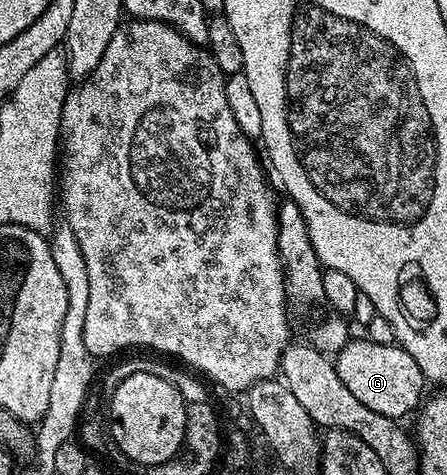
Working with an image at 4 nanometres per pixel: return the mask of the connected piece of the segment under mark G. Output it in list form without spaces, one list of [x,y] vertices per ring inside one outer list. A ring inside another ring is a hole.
[[[349,339],[348,344],[335,355],[334,363],[338,370],[338,376],[342,382],[349,387],[350,394],[358,399],[362,405],[369,407],[376,414],[382,414],[383,417],[390,417],[395,420],[402,420],[402,417],[412,413],[420,406],[424,393],[422,390],[426,387],[426,381],[422,374],[421,367],[414,358],[410,357],[409,352],[395,343],[382,344],[372,340]]]

